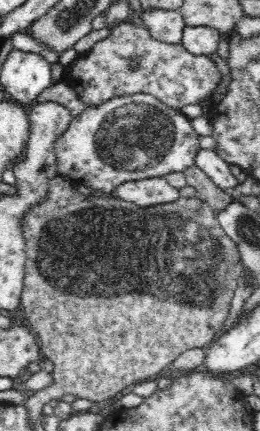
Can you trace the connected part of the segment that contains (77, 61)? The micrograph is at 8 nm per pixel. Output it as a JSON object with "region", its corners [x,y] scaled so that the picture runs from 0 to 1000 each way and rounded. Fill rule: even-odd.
{"region":[[[500,46],[465,49],[450,60],[423,63],[408,88],[373,97],[346,116],[300,130],[246,153],[235,190],[265,200],[323,246],[377,246],[427,227],[512,218],[577,218],[658,253],[685,255],[723,241],[762,241],[785,232],[815,232],[815,218],[854,188],[854,167],[835,144],[785,128],[738,125],[700,102],[654,102],[592,88],[554,60],[535,63]]]}

